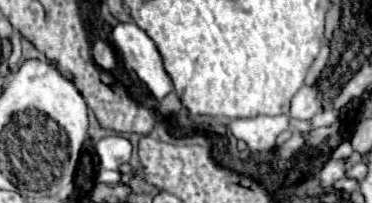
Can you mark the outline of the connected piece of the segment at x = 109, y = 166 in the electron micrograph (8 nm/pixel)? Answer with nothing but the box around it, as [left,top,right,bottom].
[96,136,132,170]

